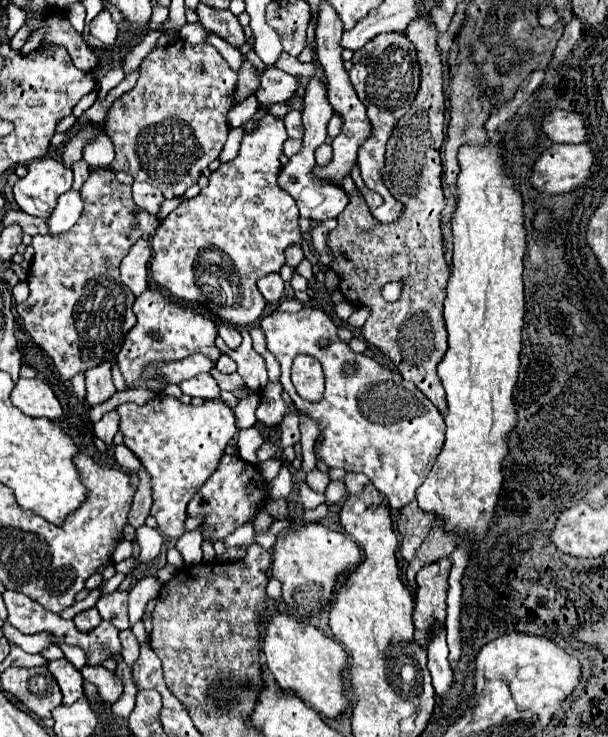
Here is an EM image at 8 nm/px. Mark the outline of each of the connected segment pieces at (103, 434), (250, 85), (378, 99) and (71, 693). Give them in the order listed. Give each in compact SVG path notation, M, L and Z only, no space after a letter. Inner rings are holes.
M116 410L106 412L106 414L102 416L102 420L98 420L98 422L94 424L94 434L110 446L108 454L114 454L114 450L112 450L112 448L114 448L112 438L114 438L114 434L118 432L118 424L120 424L120 416L118 416Z
M246 56L242 58L242 68L238 72L238 86L234 92L234 106L240 104L242 100L246 100L248 96L252 96L258 90L258 76L256 76L256 68L246 60Z
M398 32L374 36L374 40L370 40L370 44L366 44L354 52L352 68L348 74L350 74L350 82L352 82L358 98L366 106L366 114L372 124L372 134L366 138L366 144L362 144L362 150L358 150L362 180L370 190L378 192L384 198L384 204L378 208L372 208L372 214L382 224L390 224L400 218L404 206L396 198L392 198L392 194L388 192L388 188L382 182L380 172L384 166L386 140L390 138L396 120L400 120L410 110L410 104L420 86L420 66L416 60L414 46L410 40L406 40L404 34L398 34Z
M66 658L50 660L46 666L52 672L52 676L58 680L58 686L64 696L62 704L70 706L78 698L82 698L82 674Z

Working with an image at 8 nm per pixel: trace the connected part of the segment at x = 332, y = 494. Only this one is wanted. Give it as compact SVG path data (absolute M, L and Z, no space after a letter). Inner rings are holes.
M330 480L326 488L326 504L336 504L346 494L346 484L342 480Z

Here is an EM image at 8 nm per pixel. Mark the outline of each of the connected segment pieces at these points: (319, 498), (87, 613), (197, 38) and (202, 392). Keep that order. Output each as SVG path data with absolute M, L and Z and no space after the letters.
M302 482L298 490L300 490L300 500L302 500L304 508L316 508L318 504L324 502L324 494L322 492L314 492L306 482Z
M96 608L84 610L84 612L80 612L80 614L74 616L74 624L76 624L76 628L78 628L80 632L88 632L88 630L96 628L100 622L102 622L102 618L98 616L98 610L96 610Z
M184 24L180 28L180 38L188 40L188 42L204 42L206 30L200 24Z
M198 374L190 380L184 380L180 384L182 394L188 394L190 398L202 398L202 400L218 400L220 388L216 380L210 374Z

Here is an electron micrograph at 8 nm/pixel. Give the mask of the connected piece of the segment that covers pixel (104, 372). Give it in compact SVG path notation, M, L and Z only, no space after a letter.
M104 362L86 372L86 402L88 402L88 406L102 404L114 396L116 388L112 382L110 368L112 368L112 364Z

